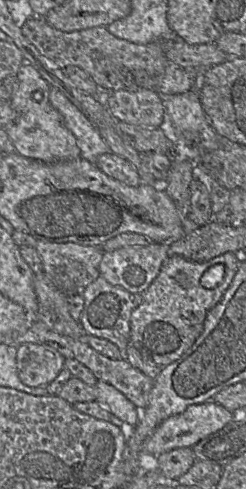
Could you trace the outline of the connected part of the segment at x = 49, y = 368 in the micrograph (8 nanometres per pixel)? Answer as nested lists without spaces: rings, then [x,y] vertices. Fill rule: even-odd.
[[[35,343],[17,346],[17,373],[26,386],[47,387],[64,368],[64,362],[65,358],[52,347]]]

